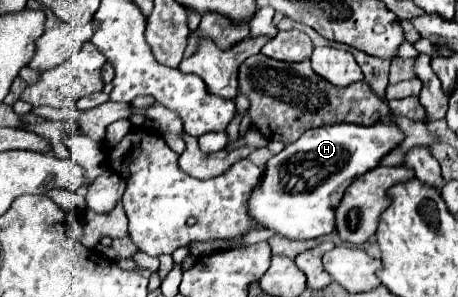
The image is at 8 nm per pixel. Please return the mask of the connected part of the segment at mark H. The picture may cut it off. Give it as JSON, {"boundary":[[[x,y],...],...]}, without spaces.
{"boundary":[[[384,118],[378,124],[372,126],[356,126],[356,124],[334,124],[334,126],[322,126],[308,130],[302,134],[296,142],[286,144],[286,148],[272,156],[262,172],[262,178],[258,186],[250,192],[248,198],[248,214],[250,218],[266,230],[272,230],[274,234],[280,234],[288,240],[312,240],[324,234],[330,234],[334,230],[334,208],[340,202],[344,190],[360,178],[370,168],[376,168],[380,158],[386,156],[400,140],[402,132],[390,124],[390,118]]]}

